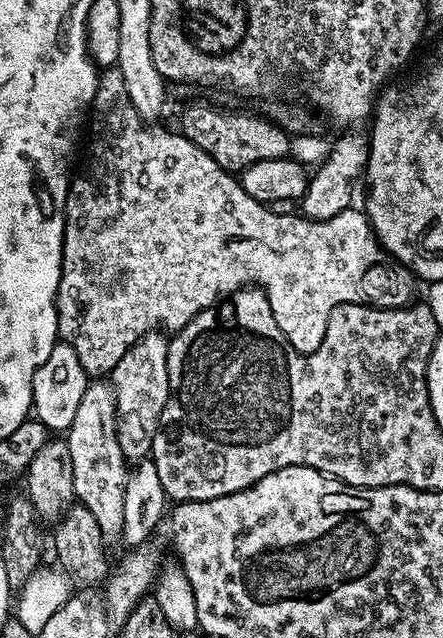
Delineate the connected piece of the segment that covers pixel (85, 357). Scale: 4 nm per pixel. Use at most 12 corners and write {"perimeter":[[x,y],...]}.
{"perimeter":[[99,74],[58,338],[106,377],[260,287],[302,355],[409,307],[362,209],[281,216]]}

